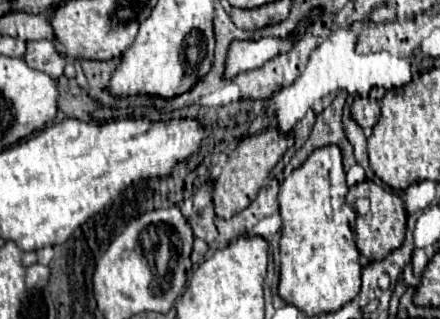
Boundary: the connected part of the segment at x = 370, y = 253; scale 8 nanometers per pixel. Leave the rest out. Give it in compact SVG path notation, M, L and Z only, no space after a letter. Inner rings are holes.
M364 180L360 184L354 184L346 196L346 202L354 206L356 198L368 198L370 200L370 212L366 216L356 218L356 246L368 260L382 260L382 256L388 256L394 252L394 248L400 248L404 240L406 230L406 208L400 196L396 196L390 190L384 190L382 186L374 184L372 180Z

